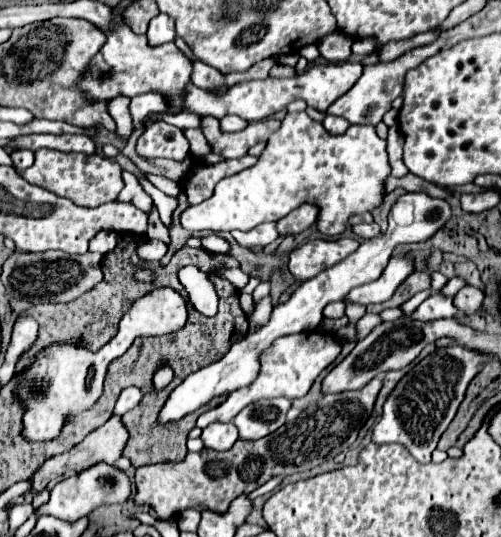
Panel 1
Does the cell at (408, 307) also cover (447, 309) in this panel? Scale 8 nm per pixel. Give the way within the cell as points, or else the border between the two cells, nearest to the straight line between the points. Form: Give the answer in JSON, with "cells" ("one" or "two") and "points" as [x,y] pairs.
{"cells":"two","points":[[407,315],[412,314],[424,300],[431,296],[431,293]]}

